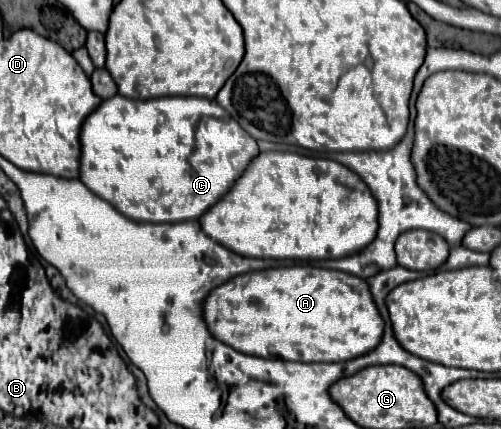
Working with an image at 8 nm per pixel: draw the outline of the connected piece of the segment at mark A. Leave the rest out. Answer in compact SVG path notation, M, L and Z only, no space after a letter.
M317 266L235 276L207 296L203 312L211 334L237 352L295 362L343 362L363 356L381 344L385 330L385 320L363 278Z

